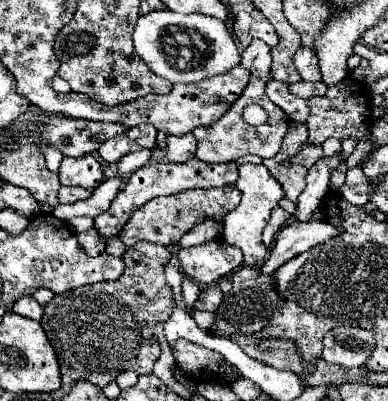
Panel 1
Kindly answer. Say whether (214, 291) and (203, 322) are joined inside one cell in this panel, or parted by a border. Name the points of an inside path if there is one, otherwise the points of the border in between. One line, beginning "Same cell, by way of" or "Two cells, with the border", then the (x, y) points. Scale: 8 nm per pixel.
Two cells, with the border (193, 310), (214, 312)

